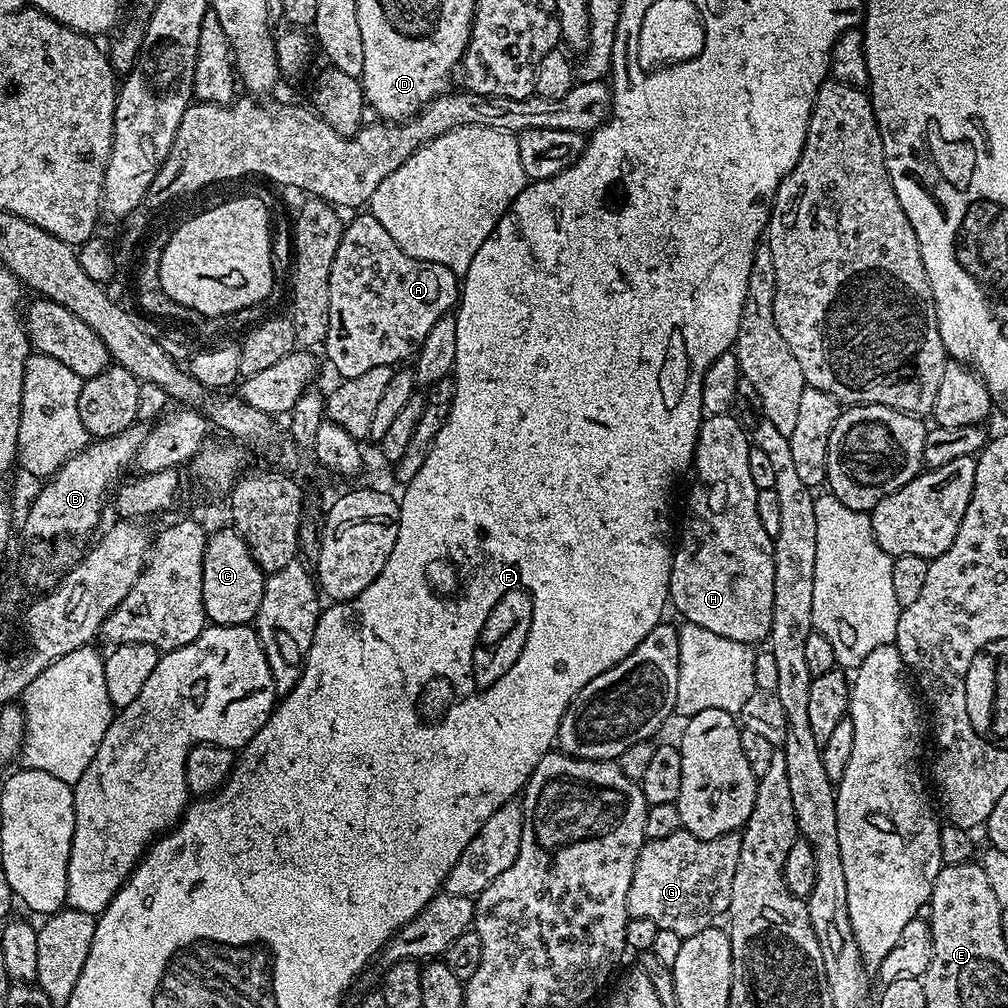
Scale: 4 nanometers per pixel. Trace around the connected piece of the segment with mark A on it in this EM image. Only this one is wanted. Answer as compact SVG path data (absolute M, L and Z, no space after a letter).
M360 214L364 216L360 216L357 220L348 220L344 233L342 234L342 238L338 242L338 254L334 254L334 262L330 266L330 318L332 319L332 325L330 326L330 330L326 334L326 338L324 339L324 343L322 345L322 352L325 352L328 355L328 360L332 363L332 368L337 372L337 377L343 378L345 380L349 380L350 378L358 378L358 374L363 374L364 371L372 369L373 366L386 366L387 364L391 364L393 366L399 365L401 362L399 360L404 360L407 358L415 357L416 352L422 346L422 342L426 338L426 334L430 334L430 329L434 326L434 322L438 322L438 318L440 316L447 316L449 313L453 311L457 307L458 297L460 294L460 284L458 283L458 278L454 273L447 268L446 266L438 266L434 262L426 262L425 260L419 260L418 258L410 258L402 251L402 249L398 246L398 242L394 242L394 238L390 238L390 234L386 234L385 228L382 226L382 222L378 222L378 218L374 218L371 214Z

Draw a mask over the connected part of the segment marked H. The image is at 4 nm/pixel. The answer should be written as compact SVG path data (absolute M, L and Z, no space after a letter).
M705 415L700 421L698 430L698 442L696 453L692 456L692 489L688 492L688 517L684 520L684 529L680 532L680 545L675 545L672 554L672 569L670 570L670 586L668 587L668 598L671 607L677 608L684 615L683 619L694 626L702 626L702 630L711 630L713 634L722 634L722 638L734 638L734 642L751 644L753 646L767 641L770 634L770 626L774 618L774 538L766 534L761 520L758 518L758 489L754 486L754 477L750 475L750 450L752 445L748 439L748 433L735 415L709 416Z

